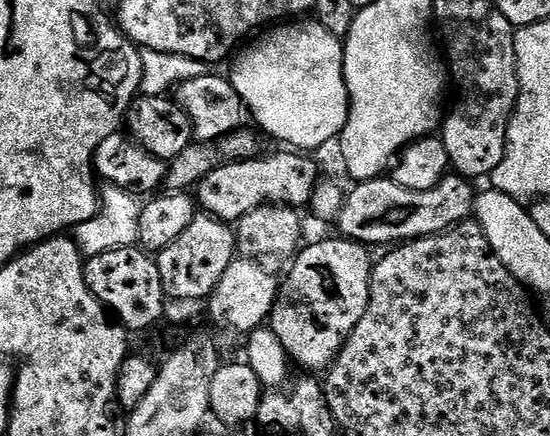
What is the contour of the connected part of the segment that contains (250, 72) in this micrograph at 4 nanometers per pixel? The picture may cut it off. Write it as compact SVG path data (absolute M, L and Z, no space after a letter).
M313 18L270 27L257 39L232 61L233 73L227 76L248 115L253 115L252 123L266 137L274 136L293 150L321 148L328 140L336 141L349 117L342 41Z

